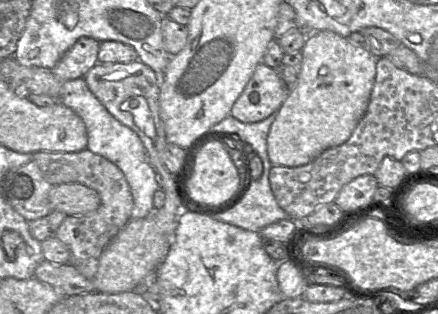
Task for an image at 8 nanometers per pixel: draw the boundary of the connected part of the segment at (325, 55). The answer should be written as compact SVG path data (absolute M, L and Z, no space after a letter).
M311 32L301 50L302 66L295 88L288 93L270 127L267 152L273 166L299 167L306 165L325 150L345 143L368 108L377 72L377 57L366 49L335 32Z

